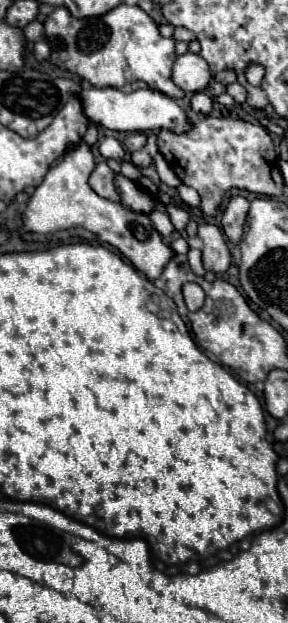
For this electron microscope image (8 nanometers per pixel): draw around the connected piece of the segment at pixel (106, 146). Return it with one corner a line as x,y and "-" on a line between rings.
107,136
107,138
103,138
101,142
99,142
99,152
101,152
101,156
103,158
113,158
113,160
123,160
123,156
125,156
125,150
123,150
123,144
117,140
117,138
113,138
113,136

